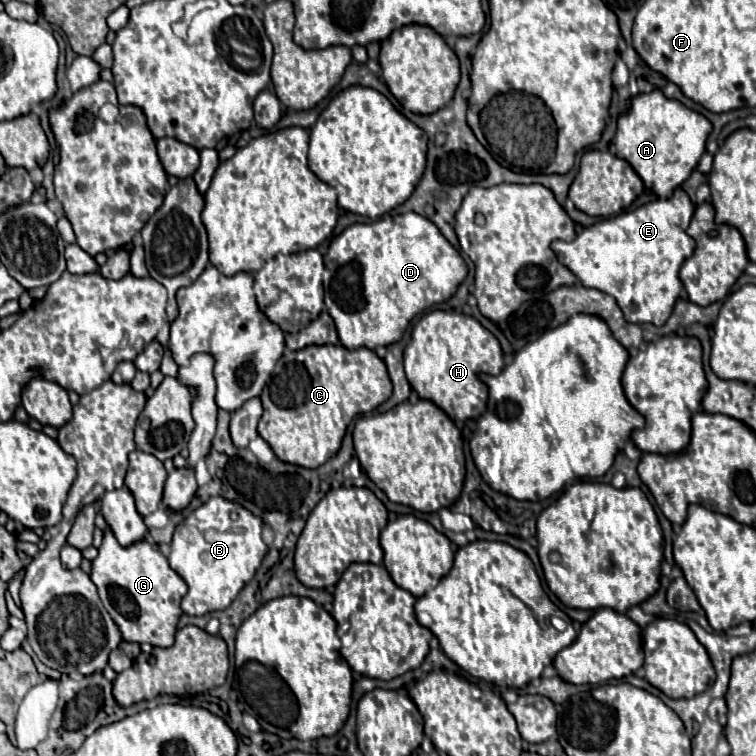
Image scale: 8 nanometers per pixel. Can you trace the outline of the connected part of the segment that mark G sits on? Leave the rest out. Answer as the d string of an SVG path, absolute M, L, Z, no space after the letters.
M110 528L104 530L98 556L92 560L90 580L98 588L98 596L118 624L122 638L138 644L152 644L168 648L174 644L176 624L182 614L180 600L186 594L186 582L170 568L166 556L146 540L138 540L130 546L120 546Z

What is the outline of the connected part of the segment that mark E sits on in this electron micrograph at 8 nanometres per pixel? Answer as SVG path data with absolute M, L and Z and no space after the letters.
M678 188L668 200L648 202L636 210L624 210L598 220L584 228L572 242L556 240L552 242L552 250L582 284L614 296L628 322L662 326L682 292L678 270L694 252L694 240L686 234L692 214L694 204Z

